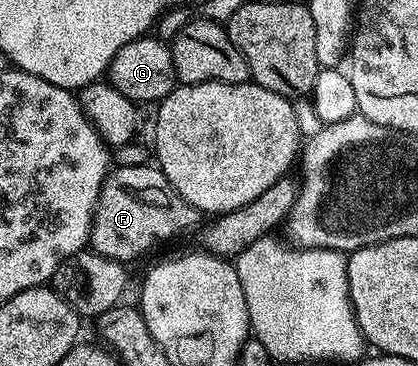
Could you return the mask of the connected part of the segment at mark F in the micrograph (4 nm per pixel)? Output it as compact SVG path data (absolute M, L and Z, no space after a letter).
M151 165L151 167L119 167L116 166L114 170L108 174L107 179L103 183L103 188L99 194L99 204L95 207L95 219L91 223L91 233L89 236L90 246L98 255L104 255L110 259L116 259L119 263L124 265L130 264L130 259L139 259L146 253L150 247L155 247L158 243L167 243L170 239L175 239L178 235L187 235L190 231L195 231L199 227L199 219L201 213L193 205L189 205L189 201L185 201L181 197L181 193L177 193L177 189L173 189L173 185L169 185L169 181L165 177L165 173L160 171L158 166Z

